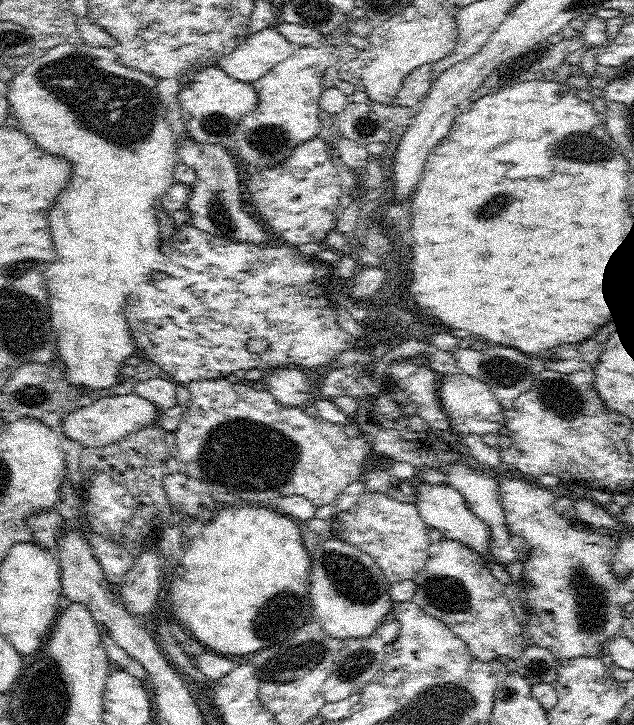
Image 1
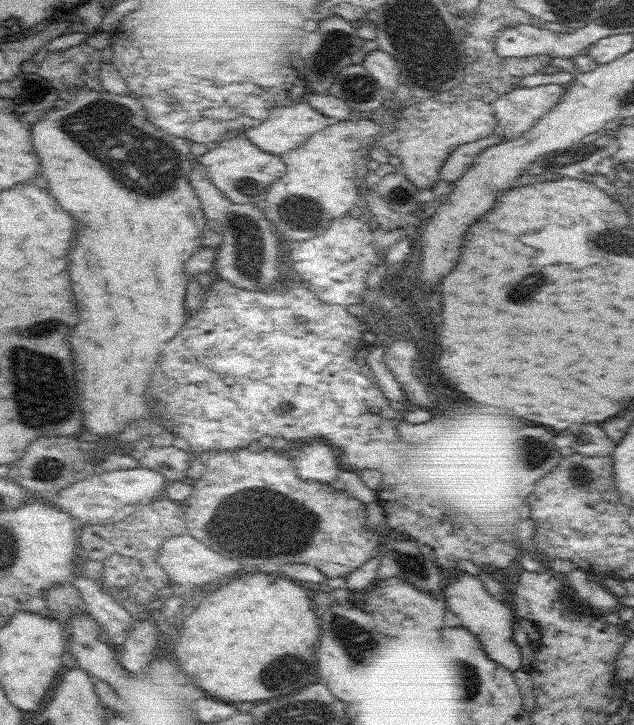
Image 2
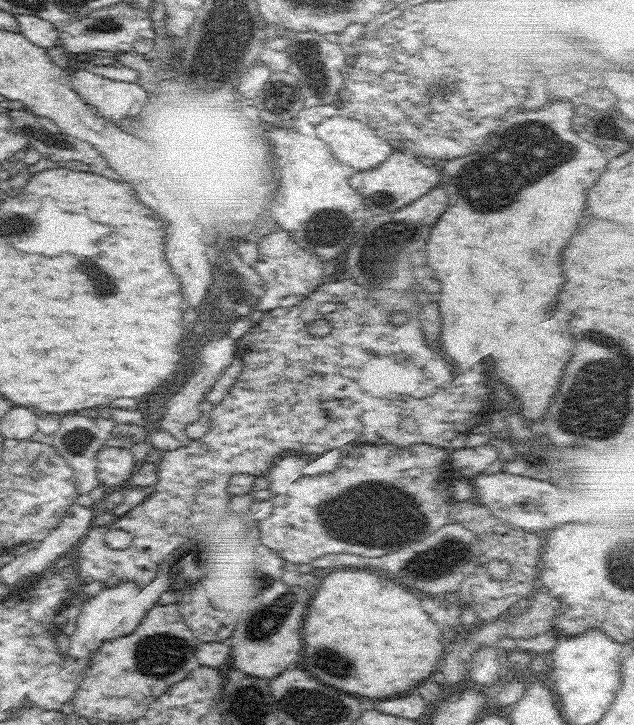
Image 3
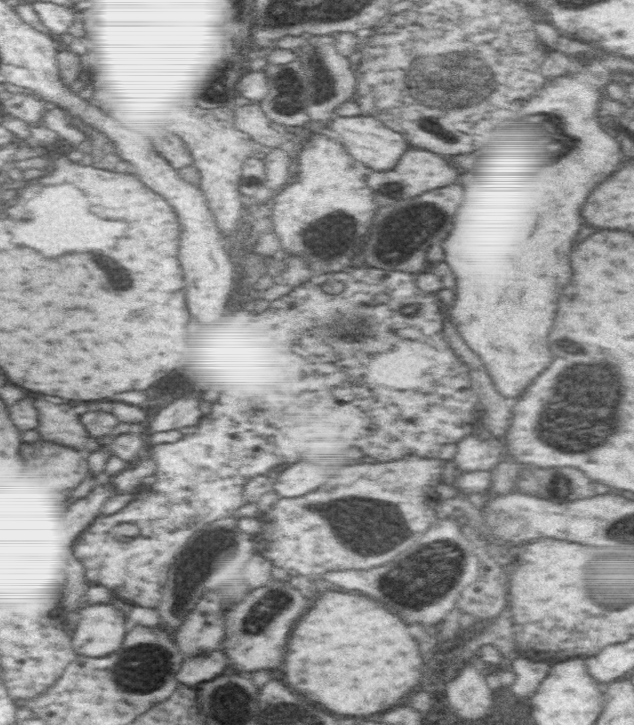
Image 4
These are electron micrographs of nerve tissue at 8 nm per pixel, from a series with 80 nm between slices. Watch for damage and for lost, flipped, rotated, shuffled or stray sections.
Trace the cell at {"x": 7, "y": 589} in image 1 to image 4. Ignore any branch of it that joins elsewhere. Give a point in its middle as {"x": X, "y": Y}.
{"x": 564, "y": 709}

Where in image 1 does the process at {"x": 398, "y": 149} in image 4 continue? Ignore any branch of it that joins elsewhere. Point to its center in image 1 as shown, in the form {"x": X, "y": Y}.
{"x": 254, "y": 58}

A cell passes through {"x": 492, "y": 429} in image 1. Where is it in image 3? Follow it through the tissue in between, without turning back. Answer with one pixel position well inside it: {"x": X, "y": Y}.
{"x": 115, "y": 465}

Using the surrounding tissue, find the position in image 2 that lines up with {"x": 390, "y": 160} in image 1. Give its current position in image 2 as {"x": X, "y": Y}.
{"x": 425, "y": 231}

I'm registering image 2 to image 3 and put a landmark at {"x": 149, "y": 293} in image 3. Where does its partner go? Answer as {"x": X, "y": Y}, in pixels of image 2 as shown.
{"x": 475, "y": 300}

